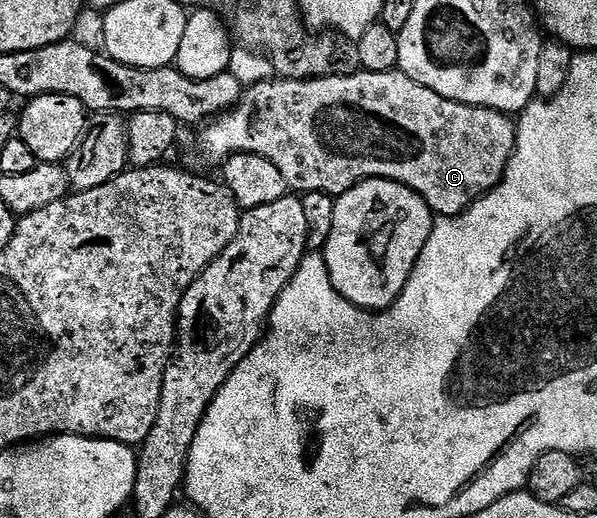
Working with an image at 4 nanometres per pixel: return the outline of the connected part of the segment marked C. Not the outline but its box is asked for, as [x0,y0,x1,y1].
[199,71,516,217]

